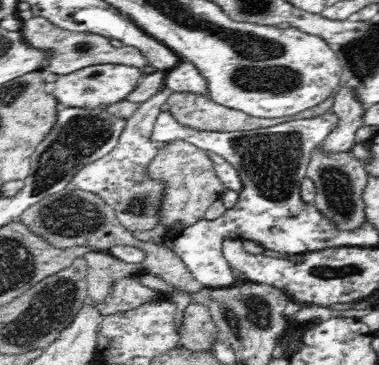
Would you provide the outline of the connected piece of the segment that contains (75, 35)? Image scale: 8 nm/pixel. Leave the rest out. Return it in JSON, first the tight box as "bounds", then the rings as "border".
{"bounds":[22,16,150,75],"border":[[[34,16],[28,20],[22,21],[22,36],[24,40],[34,48],[44,50],[48,54],[48,64],[43,68],[57,75],[67,75],[87,66],[119,64],[126,66],[135,66],[139,69],[150,66],[142,50],[133,46],[123,46],[115,48],[111,46],[109,39],[86,32],[73,32],[55,27],[47,19]]]}

